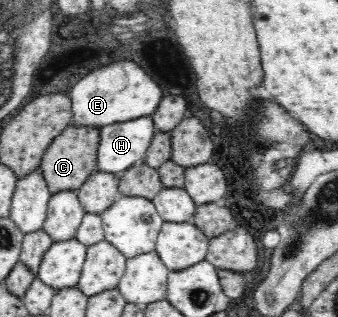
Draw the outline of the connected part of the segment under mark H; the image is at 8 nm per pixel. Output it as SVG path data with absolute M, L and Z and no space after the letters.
M150 116L111 124L99 131L96 170L115 176L142 162L155 134Z

